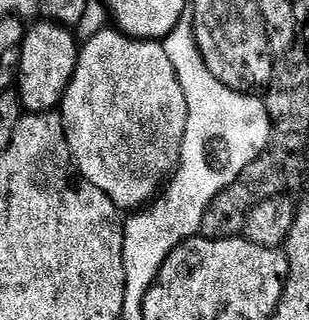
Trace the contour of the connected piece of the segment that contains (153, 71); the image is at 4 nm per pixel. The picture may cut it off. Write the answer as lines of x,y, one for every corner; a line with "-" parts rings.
117,28
102,29
95,37
90,37
78,50
78,62
74,68
74,74
70,80
70,86
66,88
66,94
62,96
60,112
62,112
61,132
69,149
69,156
73,164
83,173
85,180
99,188
107,196
107,199
119,210
130,209
138,211
147,203
153,202
159,196
160,190
178,172
178,161
182,157
182,140
188,123
188,103
184,99
184,91
176,71
172,67
172,59
168,59
165,44
158,41
138,41
134,37
127,37
125,33

